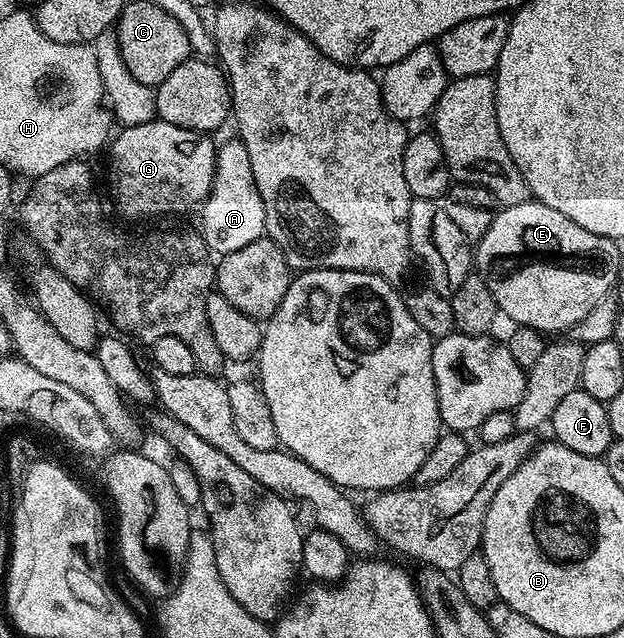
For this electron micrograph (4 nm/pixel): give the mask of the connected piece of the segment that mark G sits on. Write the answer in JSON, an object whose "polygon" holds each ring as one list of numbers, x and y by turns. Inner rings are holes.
{"polygon":[[160,121,126,126,108,144,109,167,113,170,113,187,117,190,117,203,133,219,149,219,152,215,177,215,193,206,204,204,215,177,215,157,218,144,212,143,203,131,179,128]]}

